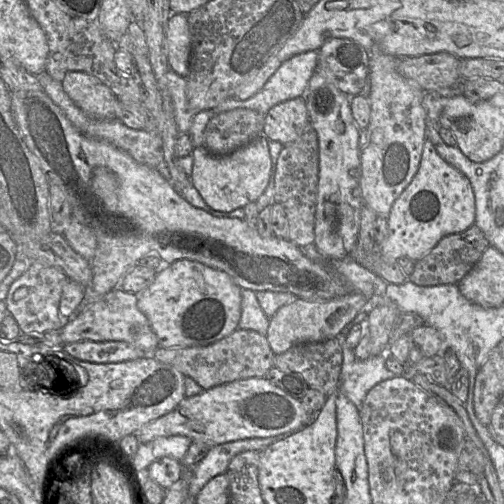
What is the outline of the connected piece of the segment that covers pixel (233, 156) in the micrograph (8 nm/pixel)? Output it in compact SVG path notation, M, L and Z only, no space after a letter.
M259 135L227 155L214 155L204 146L194 147L191 154L193 164L190 181L205 203L214 210L230 212L244 208L248 203L255 202L268 185L271 157L268 139L264 135Z

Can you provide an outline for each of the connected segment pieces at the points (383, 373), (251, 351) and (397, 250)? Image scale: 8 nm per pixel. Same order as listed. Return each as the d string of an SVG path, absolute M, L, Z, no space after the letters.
M356 319L349 322L336 336L342 347L342 369L339 389L359 409L368 391L376 384L395 377L385 365L386 355L369 356L365 360L355 357L354 350L346 343L346 335L356 324Z
M237 328L228 336L206 346L160 348L151 355L159 362L169 364L184 376L191 377L203 390L232 381L264 377L274 366L274 356L266 336L253 330Z
M424 141L419 169L394 201L387 216L387 236L380 245L384 260L407 257L418 261L449 234L460 233L475 224L475 195L469 179L447 163L431 141Z

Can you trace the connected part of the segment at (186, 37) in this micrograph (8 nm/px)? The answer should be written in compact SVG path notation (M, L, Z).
M171 14L166 26L166 42L169 68L186 78L191 57L191 34L187 14Z

